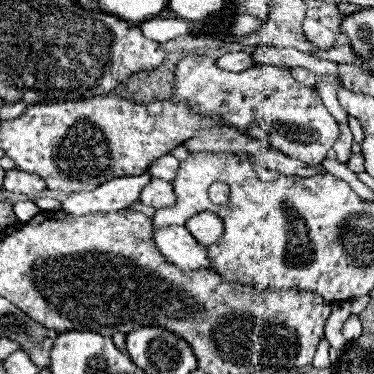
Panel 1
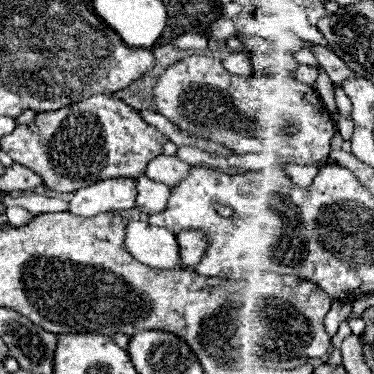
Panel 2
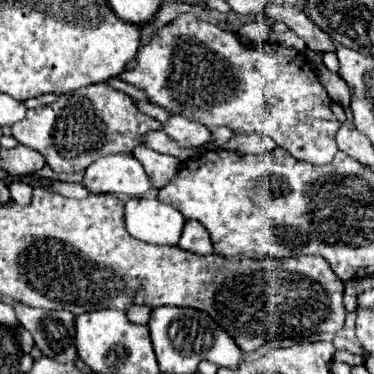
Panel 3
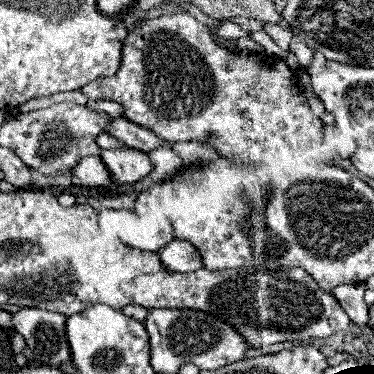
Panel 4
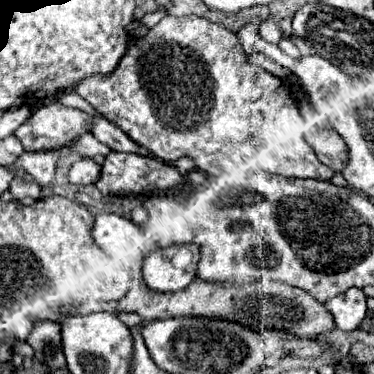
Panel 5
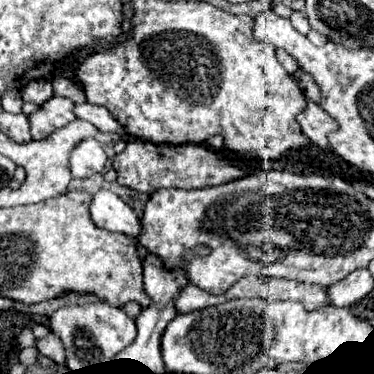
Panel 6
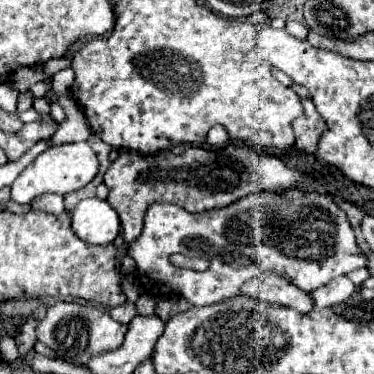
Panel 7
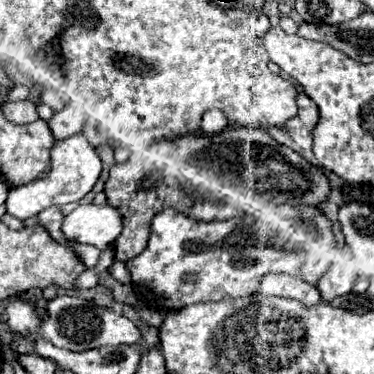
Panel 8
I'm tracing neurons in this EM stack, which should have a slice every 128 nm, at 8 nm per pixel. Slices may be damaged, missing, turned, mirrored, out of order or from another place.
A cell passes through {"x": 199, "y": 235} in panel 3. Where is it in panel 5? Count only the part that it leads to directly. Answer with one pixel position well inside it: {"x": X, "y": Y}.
{"x": 172, "y": 269}

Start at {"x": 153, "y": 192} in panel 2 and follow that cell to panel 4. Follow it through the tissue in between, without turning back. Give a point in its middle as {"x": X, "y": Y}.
{"x": 127, "y": 167}

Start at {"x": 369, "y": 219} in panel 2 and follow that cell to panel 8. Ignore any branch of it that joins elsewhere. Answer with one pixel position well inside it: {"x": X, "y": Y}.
{"x": 228, "y": 259}

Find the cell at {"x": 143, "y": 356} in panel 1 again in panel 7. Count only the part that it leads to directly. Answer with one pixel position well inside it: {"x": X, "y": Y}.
{"x": 238, "y": 342}

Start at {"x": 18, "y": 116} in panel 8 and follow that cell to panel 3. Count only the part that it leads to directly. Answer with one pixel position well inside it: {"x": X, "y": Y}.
{"x": 21, "y": 161}

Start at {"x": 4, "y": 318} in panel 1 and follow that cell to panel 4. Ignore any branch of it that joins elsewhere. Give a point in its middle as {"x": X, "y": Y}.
{"x": 44, "y": 331}

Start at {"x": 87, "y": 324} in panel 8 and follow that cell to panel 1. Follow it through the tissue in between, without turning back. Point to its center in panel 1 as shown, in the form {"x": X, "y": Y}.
{"x": 81, "y": 362}

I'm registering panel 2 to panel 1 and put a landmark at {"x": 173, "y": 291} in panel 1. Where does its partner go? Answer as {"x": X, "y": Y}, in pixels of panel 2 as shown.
{"x": 170, "y": 297}

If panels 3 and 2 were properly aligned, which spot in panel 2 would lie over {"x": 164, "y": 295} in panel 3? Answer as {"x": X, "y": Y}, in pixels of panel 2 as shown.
{"x": 150, "y": 317}

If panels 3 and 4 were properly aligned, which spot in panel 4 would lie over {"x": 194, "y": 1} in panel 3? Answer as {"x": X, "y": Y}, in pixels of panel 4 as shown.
{"x": 182, "y": 9}

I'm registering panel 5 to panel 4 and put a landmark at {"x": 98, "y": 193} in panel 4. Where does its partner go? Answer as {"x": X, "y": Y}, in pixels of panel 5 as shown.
{"x": 104, "y": 199}

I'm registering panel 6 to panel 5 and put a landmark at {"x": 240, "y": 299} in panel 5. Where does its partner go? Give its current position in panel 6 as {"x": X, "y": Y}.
{"x": 245, "y": 294}

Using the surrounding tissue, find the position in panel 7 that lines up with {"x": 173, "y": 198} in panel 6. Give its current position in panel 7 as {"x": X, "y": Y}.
{"x": 166, "y": 210}

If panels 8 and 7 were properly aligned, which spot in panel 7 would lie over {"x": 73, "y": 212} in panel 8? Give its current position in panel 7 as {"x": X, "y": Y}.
{"x": 71, "y": 205}

